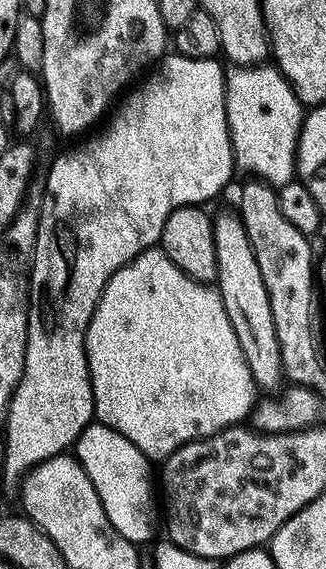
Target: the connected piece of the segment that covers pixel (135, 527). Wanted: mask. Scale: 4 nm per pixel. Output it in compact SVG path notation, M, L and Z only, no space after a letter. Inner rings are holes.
M92 421L82 431L75 442L73 454L85 473L89 473L89 481L93 481L97 497L101 497L105 517L109 517L113 529L117 529L121 537L133 544L150 544L156 538L155 507L157 511L157 483L151 480L152 460L141 453L141 449L137 449L129 437L121 437L117 429L109 429L98 421Z

